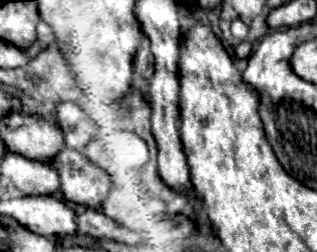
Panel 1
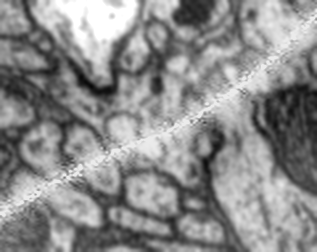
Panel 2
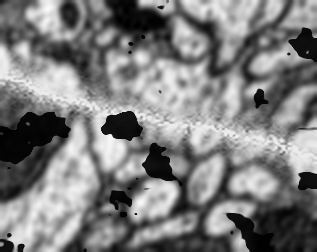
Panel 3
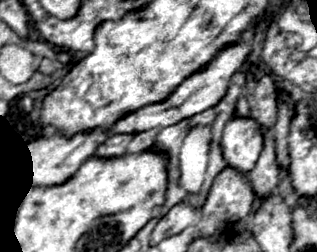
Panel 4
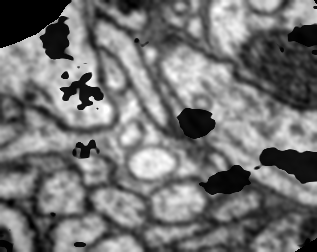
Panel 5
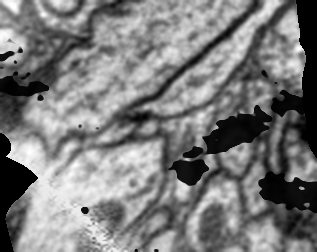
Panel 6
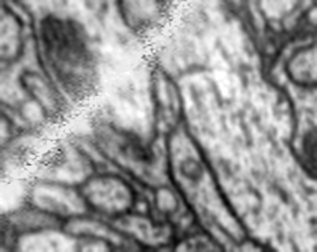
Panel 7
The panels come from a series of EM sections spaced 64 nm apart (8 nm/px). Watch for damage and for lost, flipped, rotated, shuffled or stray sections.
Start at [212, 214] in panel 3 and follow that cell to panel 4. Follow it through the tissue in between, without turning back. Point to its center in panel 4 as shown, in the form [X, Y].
[272, 223]

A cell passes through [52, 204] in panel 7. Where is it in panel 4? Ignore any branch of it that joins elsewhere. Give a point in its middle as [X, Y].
[263, 177]

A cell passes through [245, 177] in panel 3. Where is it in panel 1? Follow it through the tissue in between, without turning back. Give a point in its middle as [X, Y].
[21, 178]

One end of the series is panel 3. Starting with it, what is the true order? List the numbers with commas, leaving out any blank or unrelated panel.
3, 2, 5, 1, 4, 6, 7

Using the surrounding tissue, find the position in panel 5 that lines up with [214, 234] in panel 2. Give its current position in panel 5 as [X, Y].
[258, 200]

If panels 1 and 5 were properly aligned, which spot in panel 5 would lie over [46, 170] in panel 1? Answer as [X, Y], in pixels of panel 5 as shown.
[78, 218]

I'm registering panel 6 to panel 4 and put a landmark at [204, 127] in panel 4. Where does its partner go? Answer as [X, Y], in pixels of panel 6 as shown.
[197, 124]

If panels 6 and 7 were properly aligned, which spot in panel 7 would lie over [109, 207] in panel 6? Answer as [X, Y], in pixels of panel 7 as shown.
[83, 74]

